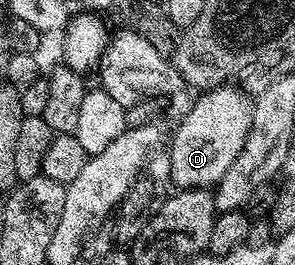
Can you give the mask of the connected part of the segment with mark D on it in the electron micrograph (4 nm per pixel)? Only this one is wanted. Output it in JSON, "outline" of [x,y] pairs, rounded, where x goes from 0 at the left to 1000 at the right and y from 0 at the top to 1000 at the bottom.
{"outline":[[[759,317],[725,325],[715,340],[678,351],[675,374],[647,400],[647,419],[620,445],[620,464],[593,491],[593,525],[580,536],[580,672],[614,717],[685,717],[722,709],[776,649],[776,619],[803,604],[803,574],[831,558],[831,513],[844,513],[844,483],[858,468],[861,381],[827,355],[807,321]]]}

